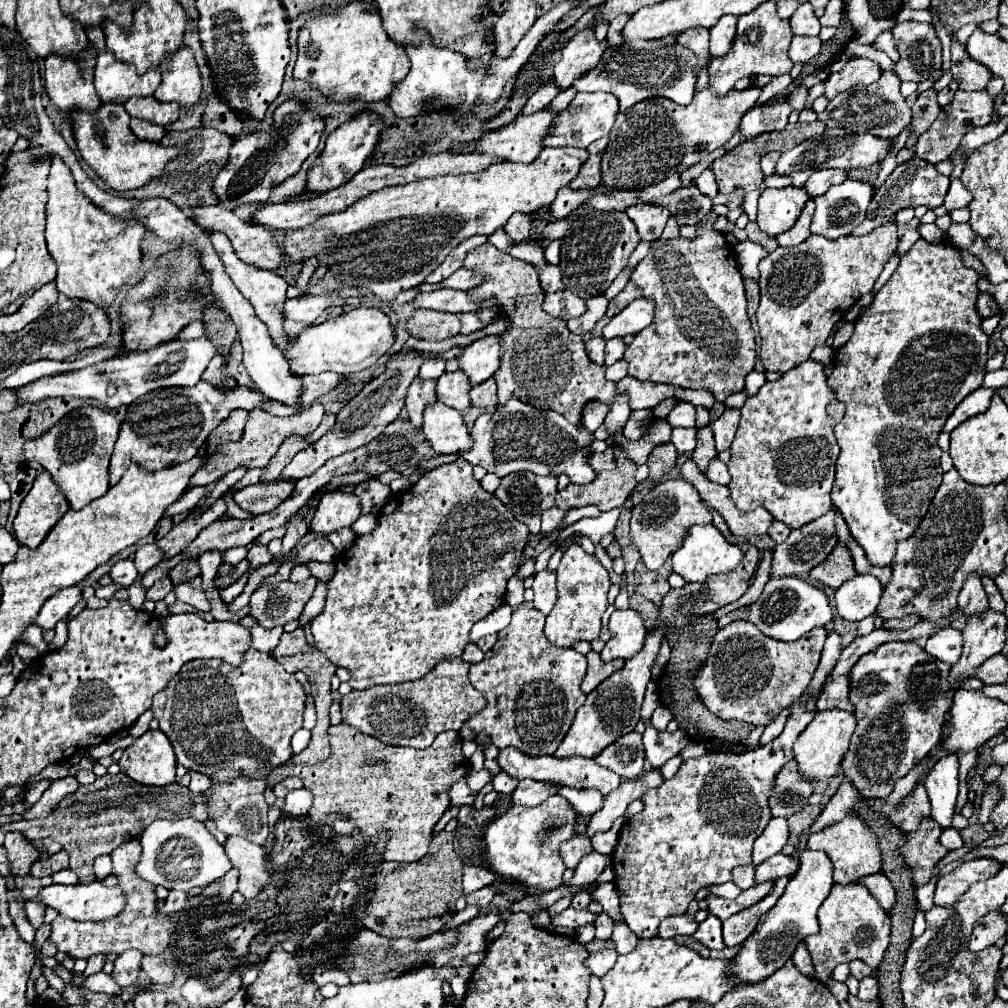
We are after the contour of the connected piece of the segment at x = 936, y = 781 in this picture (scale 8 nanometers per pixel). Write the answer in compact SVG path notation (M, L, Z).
M955 753L943 757L925 779L925 787L931 801L931 817L945 829L951 827L957 805L957 771L959 759Z

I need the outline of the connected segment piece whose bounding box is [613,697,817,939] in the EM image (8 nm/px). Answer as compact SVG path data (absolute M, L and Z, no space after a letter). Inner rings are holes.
M799 697L791 705L791 715L785 723L783 733L767 745L761 745L747 753L707 753L699 759L683 761L675 777L663 785L643 793L643 811L627 819L619 833L617 847L613 851L615 885L621 897L621 913L631 931L641 939L657 937L659 923L669 915L685 915L689 903L697 891L709 885L721 885L731 881L731 871L739 865L751 863L751 851L755 839L765 831L771 809L769 797L775 789L775 775L787 761L793 759L793 743L801 731L813 721L815 709L807 709L807 701Z

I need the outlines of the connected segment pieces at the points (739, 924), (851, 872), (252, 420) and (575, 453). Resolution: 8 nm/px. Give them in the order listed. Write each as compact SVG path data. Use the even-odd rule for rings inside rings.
M789 879L775 881L773 893L769 897L765 897L763 901L759 901L759 905L753 905L751 909L743 909L743 913L737 913L735 917L723 921L723 939L725 939L727 947L741 945L755 931L761 915L765 915L777 903L777 899L783 895L787 883L789 883Z
M847 813L841 821L811 835L807 841L807 847L815 851L825 851L829 855L831 863L835 865L835 883L839 885L849 885L849 883L855 883L859 877L881 871L881 849L879 849L877 835L855 813Z
M313 405L307 411L295 413L291 417L275 417L269 415L267 411L249 411L249 419L247 419L247 429L243 433L243 441L231 443L231 445L221 445L217 455L209 455L207 457L207 465L203 465L203 469L199 469L199 473L195 475L195 481L191 481L191 487L197 485L209 485L219 481L225 473L245 467L245 469L255 469L255 467L265 467L269 463L269 459L275 455L275 451L279 449L281 441L285 441L289 435L309 435L317 429L317 425L323 419L323 409L321 405Z
M511 399L507 405L497 407L495 413L481 415L471 431L473 445L459 455L471 465L481 465L485 471L505 477L517 471L531 471L535 475L567 475L575 485L587 485L595 479L595 471L587 463L583 453L585 445L595 441L589 429L571 425L555 411L539 411L519 399Z

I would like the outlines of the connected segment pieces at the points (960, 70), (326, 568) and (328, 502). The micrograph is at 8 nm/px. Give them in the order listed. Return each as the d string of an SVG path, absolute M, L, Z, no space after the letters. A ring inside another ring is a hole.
M955 37L951 43L951 73L953 79L959 83L959 89L963 91L979 91L987 87L987 81L991 79L991 71L987 71L985 65L979 61L967 57L965 45L961 45Z
M307 563L307 567L313 571L313 575L319 579L319 581L323 581L323 583L327 583L331 577L333 577L333 573L335 573L335 567L333 565L317 565L317 563Z
M329 491L327 495L321 497L313 521L309 525L309 531L325 537L337 529L351 527L359 515L361 515L361 503L357 495Z

